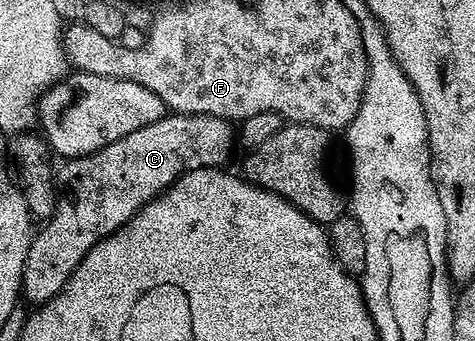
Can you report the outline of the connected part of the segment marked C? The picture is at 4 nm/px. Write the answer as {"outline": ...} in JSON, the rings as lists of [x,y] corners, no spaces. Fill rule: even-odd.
{"outline":[[[178,112],[175,114],[166,114],[162,118],[158,118],[158,122],[150,122],[150,126],[142,126],[142,130],[134,130],[134,134],[126,134],[126,138],[118,138],[118,142],[110,142],[110,146],[103,148],[101,152],[94,154],[86,154],[85,156],[78,156],[67,161],[68,164],[64,168],[64,186],[58,192],[58,199],[56,201],[55,211],[52,214],[52,219],[43,225],[44,228],[33,235],[30,242],[30,250],[26,254],[26,266],[22,270],[22,286],[20,291],[23,299],[29,300],[32,306],[39,306],[50,302],[50,298],[57,296],[62,290],[62,286],[66,286],[68,279],[74,274],[74,270],[82,262],[82,258],[86,258],[86,254],[98,242],[102,242],[110,234],[114,234],[118,229],[130,222],[130,218],[134,218],[138,212],[142,210],[142,206],[146,206],[156,196],[162,192],[167,192],[176,179],[180,176],[185,176],[190,170],[198,170],[199,168],[218,168],[227,165],[227,160],[232,156],[232,136],[234,140],[234,128],[229,121],[218,118],[217,116],[207,116],[206,114],[186,114],[185,112]]]}

